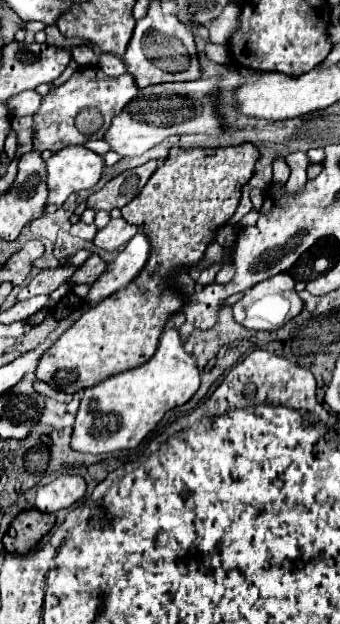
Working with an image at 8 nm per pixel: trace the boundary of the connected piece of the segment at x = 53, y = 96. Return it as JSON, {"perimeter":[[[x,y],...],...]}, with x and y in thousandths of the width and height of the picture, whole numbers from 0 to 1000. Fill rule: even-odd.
{"perimeter":[[[288,106],[276,109],[235,109],[224,112],[206,128],[194,128],[182,138],[171,141],[147,141],[147,147],[124,157],[124,167],[112,173],[112,179],[97,184],[100,215],[97,236],[103,240],[147,240],[153,247],[206,234],[206,231],[247,231],[259,224],[294,224],[306,221],[306,208],[318,208],[335,183],[353,183],[353,176],[365,176],[365,170],[406,151],[400,131],[394,125],[371,115],[359,122],[324,125],[312,122]],[[253,170],[276,170],[300,179],[300,186],[312,189],[312,199],[271,218],[253,218],[241,212],[224,208],[218,202],[218,189],[229,186],[229,179]]]}

